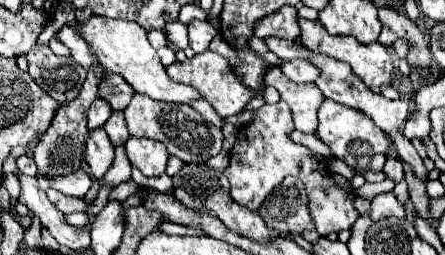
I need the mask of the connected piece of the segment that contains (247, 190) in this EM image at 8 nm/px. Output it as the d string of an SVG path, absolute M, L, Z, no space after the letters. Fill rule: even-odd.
M279 101L275 105L263 105L255 111L253 121L239 131L237 143L231 149L231 161L223 171L223 175L229 179L231 199L235 199L235 203L239 203L241 207L257 213L261 203L273 189L287 175L295 175L305 183L309 195L309 209L315 227L323 237L333 231L351 229L357 219L357 211L353 209L355 195L347 195L341 187L331 185L331 179L325 177L325 165L319 163L315 159L317 155L313 155L307 147L295 145L287 137L289 131L293 131L293 119L285 101Z

